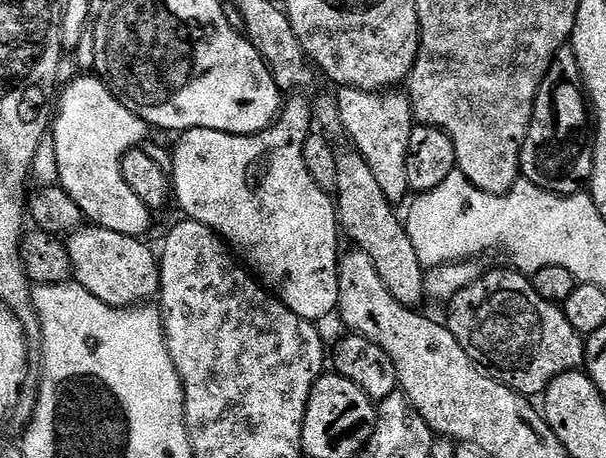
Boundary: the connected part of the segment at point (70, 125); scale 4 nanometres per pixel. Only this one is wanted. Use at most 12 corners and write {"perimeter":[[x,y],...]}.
{"perimeter":[[101,79],[52,119],[59,184],[91,224],[142,237],[122,158],[148,124]]}

